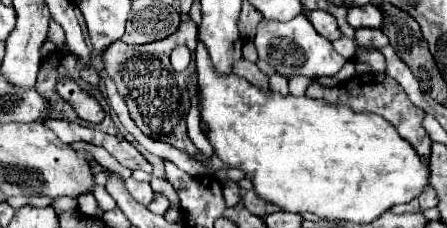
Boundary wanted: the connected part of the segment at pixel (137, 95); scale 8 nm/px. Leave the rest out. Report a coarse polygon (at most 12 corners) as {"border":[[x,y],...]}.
{"border":[[197,24],[163,40],[103,54],[137,128],[189,152],[213,170],[187,136],[189,78],[169,54],[197,48]]}

